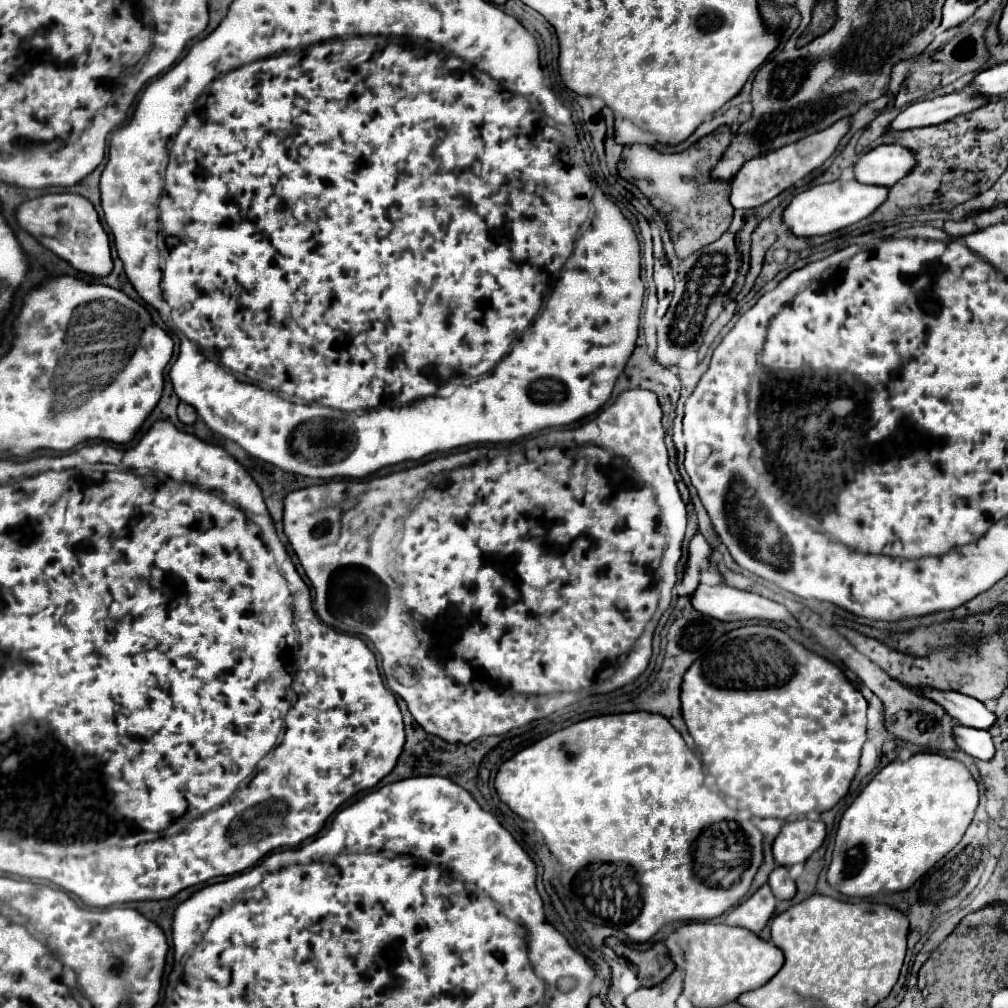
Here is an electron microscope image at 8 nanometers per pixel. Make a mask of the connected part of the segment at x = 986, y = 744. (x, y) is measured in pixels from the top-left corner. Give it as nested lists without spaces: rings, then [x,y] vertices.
[[[959,724],[953,728],[953,736],[955,736],[955,744],[973,758],[987,760],[987,758],[993,758],[995,754],[991,734],[987,730],[977,730],[977,728]]]

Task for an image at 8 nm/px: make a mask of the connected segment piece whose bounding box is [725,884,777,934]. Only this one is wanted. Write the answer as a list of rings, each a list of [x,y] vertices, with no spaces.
[[[763,884],[753,896],[749,896],[743,904],[739,904],[737,908],[733,908],[727,914],[725,924],[741,926],[741,928],[747,928],[757,934],[763,930],[763,926],[771,918],[773,910],[775,910],[775,902],[777,900],[773,898],[773,892],[769,890],[767,884]]]

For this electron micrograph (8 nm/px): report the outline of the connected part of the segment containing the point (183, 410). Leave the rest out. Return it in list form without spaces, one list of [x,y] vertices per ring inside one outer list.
[[[185,402],[179,404],[177,414],[179,414],[179,420],[185,422],[185,424],[193,424],[193,422],[197,420],[197,412],[195,412],[195,408],[189,406],[189,404],[185,404]]]

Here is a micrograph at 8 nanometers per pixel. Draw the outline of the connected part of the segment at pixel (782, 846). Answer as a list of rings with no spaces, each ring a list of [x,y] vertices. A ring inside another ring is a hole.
[[[807,818],[783,824],[773,842],[773,856],[779,866],[803,864],[823,844],[825,824]]]

